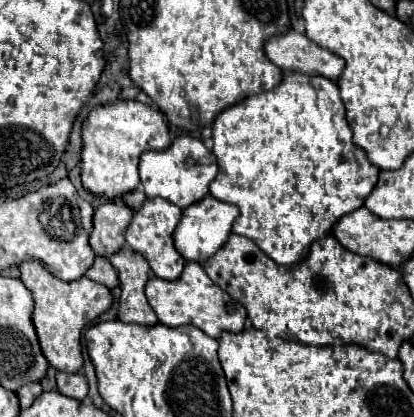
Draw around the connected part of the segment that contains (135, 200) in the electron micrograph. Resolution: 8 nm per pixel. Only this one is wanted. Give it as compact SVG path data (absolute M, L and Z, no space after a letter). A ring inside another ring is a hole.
M134 188L134 190L132 190L132 192L128 192L126 196L122 196L122 200L124 200L124 204L126 204L128 208L138 210L138 208L142 206L142 202L146 200L146 194L144 194L144 190L142 190L142 188Z

